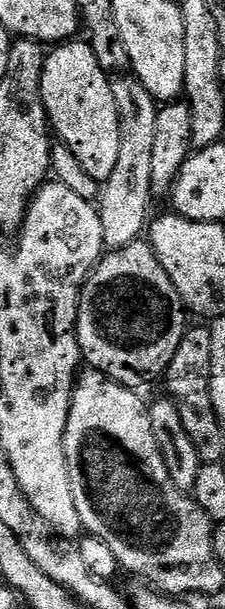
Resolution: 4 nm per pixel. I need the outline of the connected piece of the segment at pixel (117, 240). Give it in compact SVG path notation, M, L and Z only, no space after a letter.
M133 76L115 77L110 87L120 120L120 156L112 176L101 183L101 195L96 202L107 251L119 250L139 241L147 229L151 217L150 201L156 198L152 192L152 148L156 137L156 116L160 109L148 88Z

